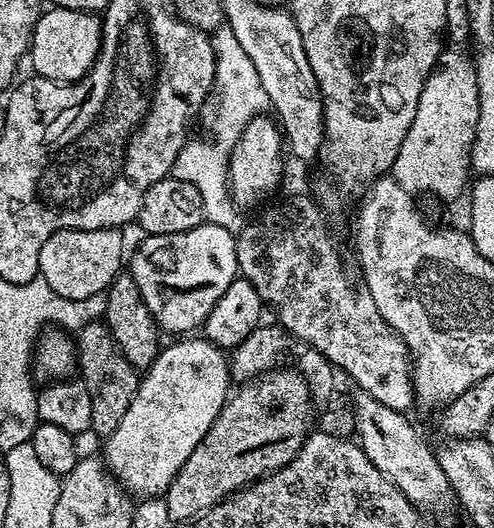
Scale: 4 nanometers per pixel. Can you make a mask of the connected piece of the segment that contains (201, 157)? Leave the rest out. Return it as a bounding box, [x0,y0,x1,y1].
[172,26,270,226]

